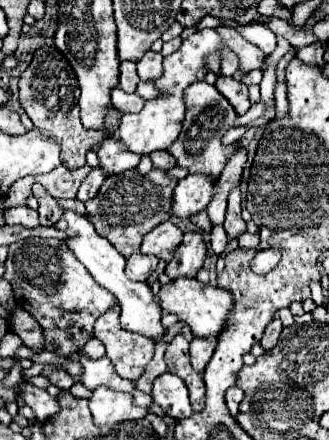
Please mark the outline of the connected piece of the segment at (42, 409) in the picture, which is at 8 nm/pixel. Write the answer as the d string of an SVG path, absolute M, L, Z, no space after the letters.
M22 381L16 389L16 393L20 393L20 397L26 401L26 405L32 407L32 411L36 413L38 421L48 421L50 417L54 417L60 411L60 405L54 397L48 395L48 391L34 387L32 383Z

